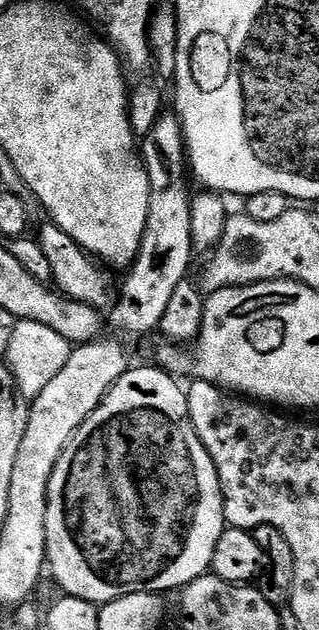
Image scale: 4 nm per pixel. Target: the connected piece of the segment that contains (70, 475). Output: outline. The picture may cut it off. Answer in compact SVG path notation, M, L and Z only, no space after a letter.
M134 366L132 369L126 371L123 378L105 394L105 400L93 410L91 417L87 417L87 421L83 421L83 425L71 437L67 449L63 449L63 453L51 473L51 485L47 489L47 525L45 526L47 529L47 553L45 554L45 558L47 560L48 574L50 576L53 574L54 581L62 587L60 590L64 592L64 594L70 595L71 597L79 597L83 601L91 601L98 605L110 603L119 597L127 597L131 593L151 593L155 595L158 593L166 593L165 591L174 590L173 592L176 592L178 589L186 587L188 583L195 581L200 575L206 574L206 572L212 568L213 558L215 557L215 545L219 545L219 537L227 529L225 521L225 496L221 494L221 482L217 476L215 465L203 445L203 441L199 441L199 437L193 428L193 422L189 420L189 397L186 388L184 386L180 387L180 385L177 384L178 380L164 369L158 369L156 366L153 366L154 368L136 367L137 366Z

